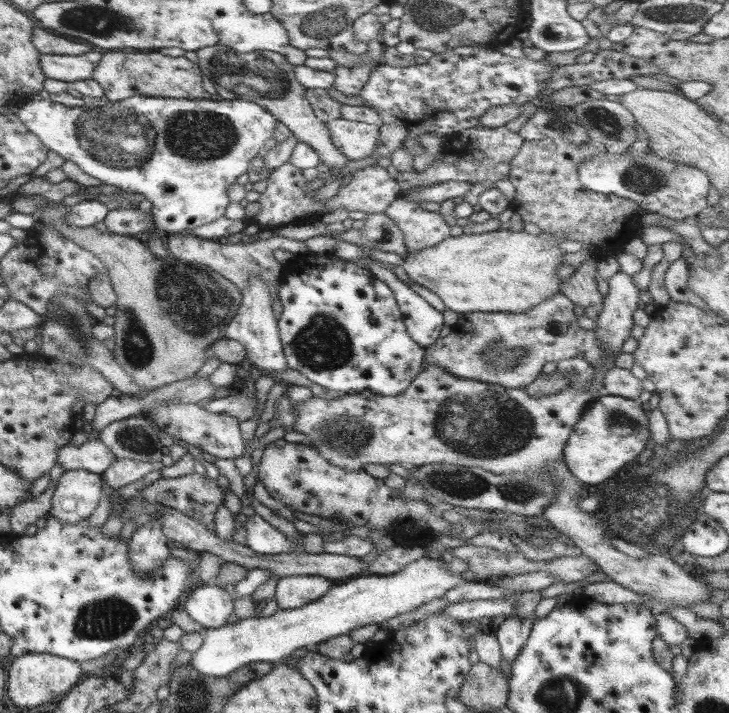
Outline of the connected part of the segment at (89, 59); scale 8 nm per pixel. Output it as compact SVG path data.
M94 48L77 56L41 54L39 68L45 78L63 80L70 84L91 79L93 69L97 67L101 55L102 52L97 52Z

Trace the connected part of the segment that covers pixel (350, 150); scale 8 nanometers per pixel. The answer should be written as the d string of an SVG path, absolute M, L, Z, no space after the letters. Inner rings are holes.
M339 118L325 123L333 146L347 161L370 156L377 146L378 128L373 125Z

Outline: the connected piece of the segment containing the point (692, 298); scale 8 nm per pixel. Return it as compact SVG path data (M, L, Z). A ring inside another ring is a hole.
M680 257L670 262L664 273L664 286L671 302L689 302L707 313L712 313L707 304L687 288L687 275L689 275L687 267L688 265Z

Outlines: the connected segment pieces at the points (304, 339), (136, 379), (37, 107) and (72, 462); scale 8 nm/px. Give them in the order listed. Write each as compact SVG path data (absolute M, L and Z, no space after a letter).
M303 253L300 256L295 256L287 265L289 266L289 270L292 270L292 273L278 290L279 300L283 309L281 310L280 319L277 320L277 328L279 340L282 344L282 353L288 368L303 374L307 378L307 381L313 382L313 384L317 384L317 386L321 386L327 390L337 391L339 394L357 394L369 391L373 394L392 397L408 388L409 384L418 376L422 369L424 349L413 341L413 339L409 338L396 303L396 298L393 296L391 289L384 282L373 277L369 269L358 267L351 261L337 258L333 254L311 256L308 253Z
M40 200L33 216L43 224L55 227L64 238L74 245L87 250L95 256L107 269L107 276L115 293L115 321L113 336L109 341L113 360L129 374L131 383L139 389L155 391L161 386L192 378L199 367L209 358L207 347L217 339L223 338L222 328L207 331L203 334L189 333L179 329L165 311L161 309L157 299L157 277L159 277L160 259L146 248L145 243L134 238L112 233L101 233L94 226L77 228L63 222L63 215L69 207Z
M139 95L118 100L118 102L110 102L105 96L101 96L101 98L85 98L85 104L72 108L66 108L61 104L52 103L50 98L37 101L25 99L19 103L16 116L19 118L21 124L27 128L27 131L31 132L42 143L42 146L45 146L45 149L55 152L55 154L65 159L65 161L75 163L87 177L95 178L101 181L103 185L113 186L127 193L137 192L137 194L142 194L145 199L151 202L150 211L153 228L157 228L157 230L169 235L187 233L196 226L207 224L219 218L219 216L224 216L225 209L230 203L226 190L235 183L235 179L239 175L247 171L249 162L253 158L256 158L257 154L263 153L263 143L267 139L272 138L273 130L278 124L278 121L269 112L266 112L253 102L247 102L241 99L221 99L217 102L211 99L189 100Z
M87 440L79 446L65 445L57 449L57 464L67 470L85 470L93 474L103 474L117 456L99 441Z

